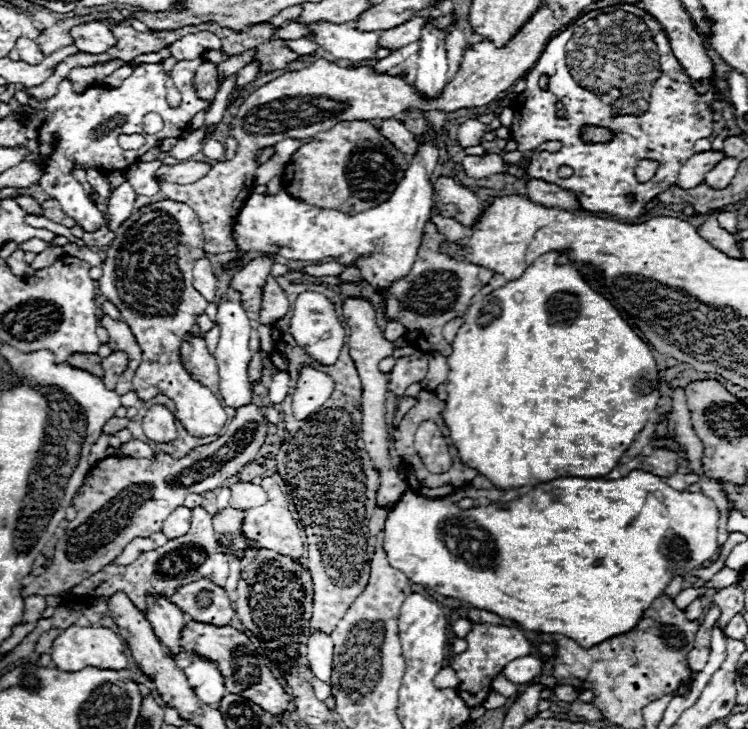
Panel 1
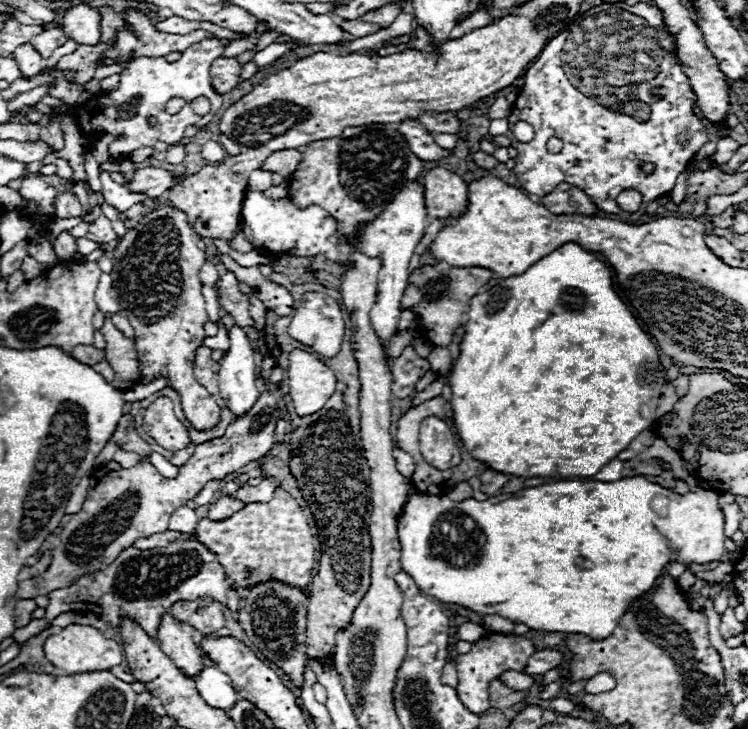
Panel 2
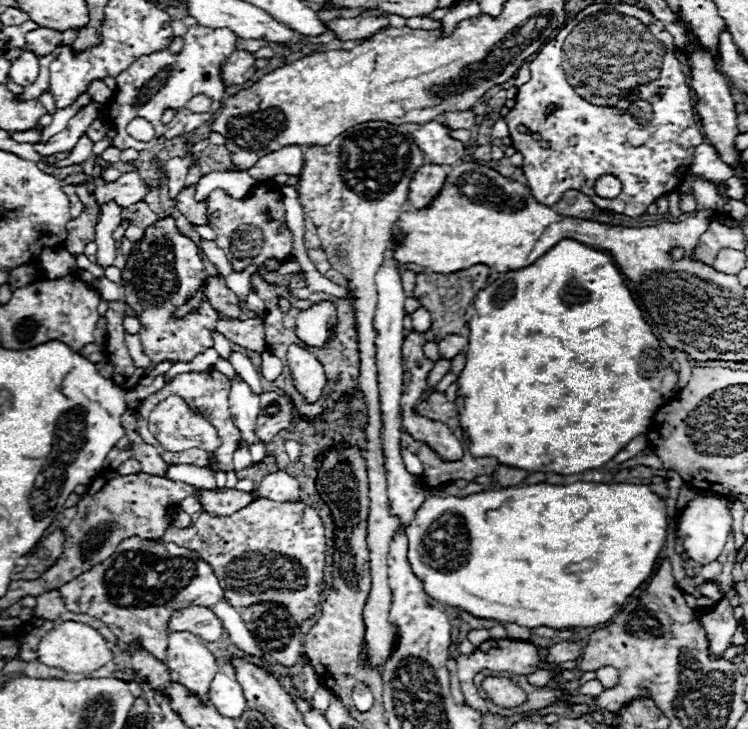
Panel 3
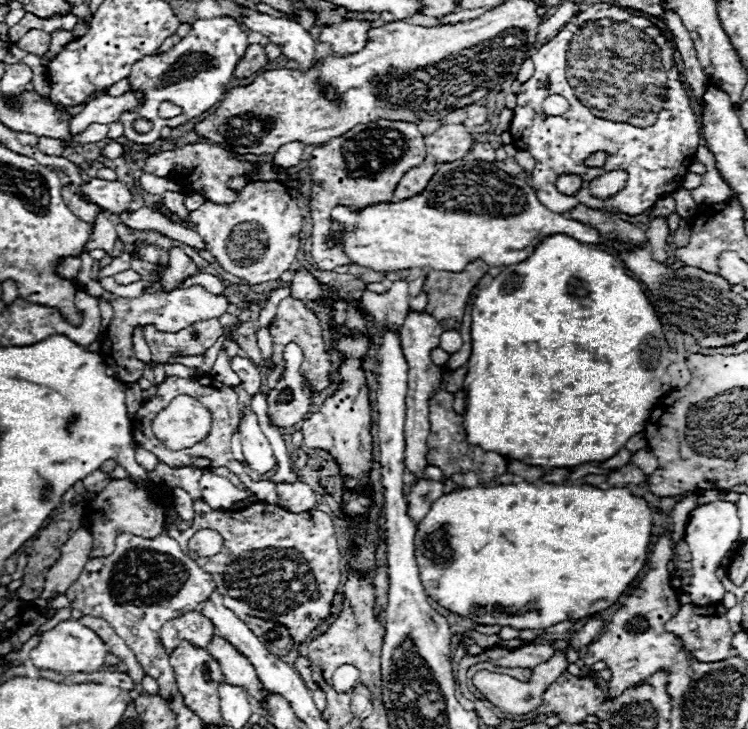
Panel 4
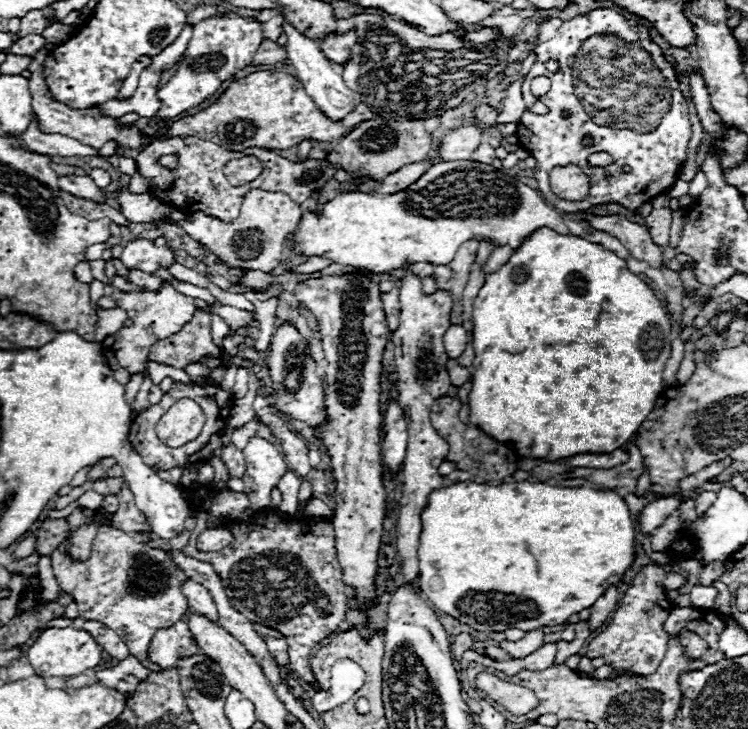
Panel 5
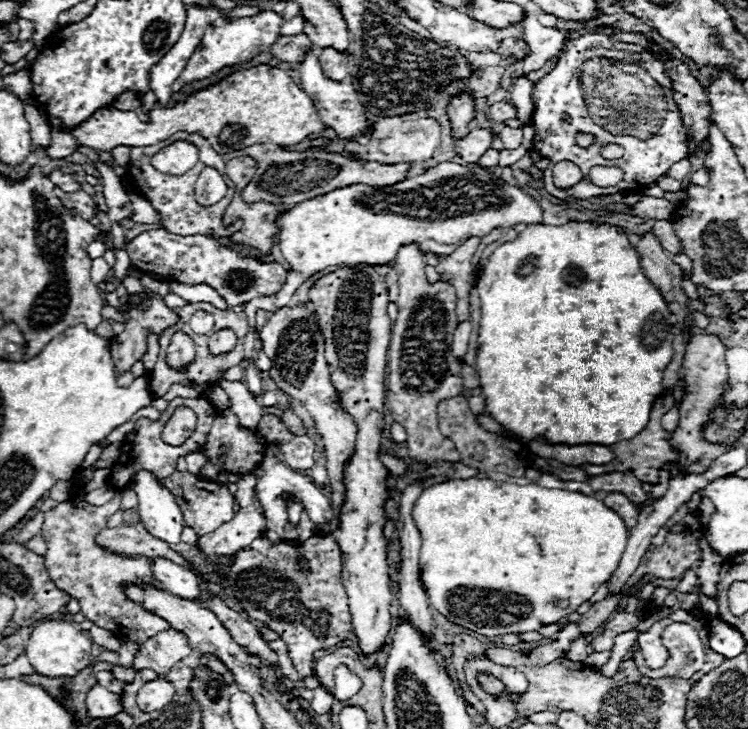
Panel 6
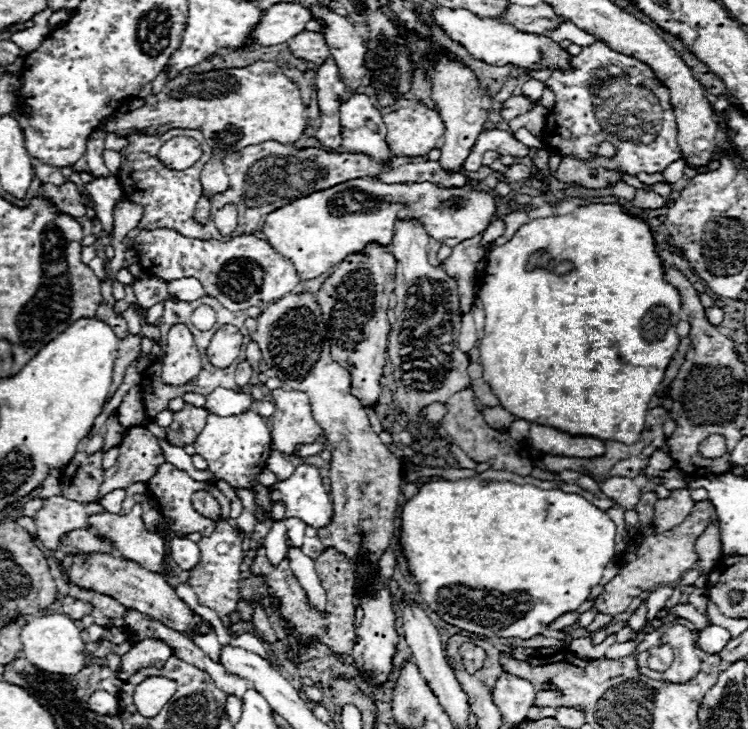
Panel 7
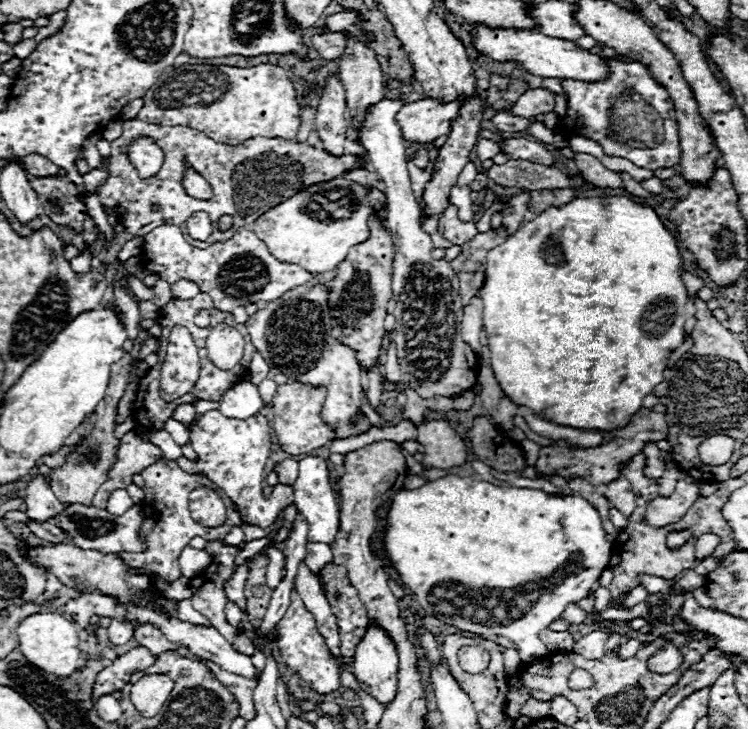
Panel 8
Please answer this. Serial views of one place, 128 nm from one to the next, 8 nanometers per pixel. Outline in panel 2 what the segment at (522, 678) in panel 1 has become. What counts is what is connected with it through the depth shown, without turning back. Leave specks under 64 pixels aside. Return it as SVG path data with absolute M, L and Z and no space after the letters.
M540 650L540 652L534 652L530 656L530 660L522 672L528 676L538 676L538 674L544 674L544 672L560 666L562 660L564 658L558 650Z

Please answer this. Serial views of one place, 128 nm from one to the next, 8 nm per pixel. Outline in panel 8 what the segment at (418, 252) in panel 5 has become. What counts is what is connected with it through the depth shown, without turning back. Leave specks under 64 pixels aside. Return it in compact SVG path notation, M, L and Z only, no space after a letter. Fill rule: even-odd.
M334 178L314 184L274 206L252 224L252 230L278 260L298 264L312 274L322 274L334 270L348 256L352 246L368 240L368 218L372 212L380 214L386 222L384 206L386 196L382 190L346 178ZM450 202L446 206L446 210L438 216L438 230L440 230L440 234L446 240L450 240L452 244L458 244L458 246L468 242L468 240L472 240L478 234L476 222L472 222L472 220L468 220L468 222L458 220L456 206L450 204Z

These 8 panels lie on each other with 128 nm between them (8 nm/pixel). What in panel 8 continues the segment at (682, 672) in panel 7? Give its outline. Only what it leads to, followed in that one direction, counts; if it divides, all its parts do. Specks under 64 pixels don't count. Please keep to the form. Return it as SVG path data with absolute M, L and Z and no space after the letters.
M664 642L662 650L652 654L648 660L648 670L658 672L658 674L668 674L672 670L676 670L680 664L684 662L684 656L680 652L680 648L674 642Z

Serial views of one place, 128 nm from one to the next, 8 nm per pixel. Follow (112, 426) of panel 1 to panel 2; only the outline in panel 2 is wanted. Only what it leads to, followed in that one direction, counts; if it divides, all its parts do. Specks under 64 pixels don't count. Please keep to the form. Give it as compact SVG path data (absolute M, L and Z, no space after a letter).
M129 413L122 416L118 422L118 430L114 430L110 440L126 452L136 452L140 458L148 458L150 454L150 446L134 430L134 417Z

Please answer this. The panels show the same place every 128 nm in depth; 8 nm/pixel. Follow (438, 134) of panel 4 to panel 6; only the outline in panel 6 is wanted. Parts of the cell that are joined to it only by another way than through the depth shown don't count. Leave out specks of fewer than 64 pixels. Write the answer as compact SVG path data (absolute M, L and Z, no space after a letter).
M476 128L476 130L470 130L470 134L466 138L460 138L454 142L454 150L456 150L456 156L460 156L464 162L478 162L478 158L492 146L492 138L496 134L490 132L490 130L484 130L484 128Z

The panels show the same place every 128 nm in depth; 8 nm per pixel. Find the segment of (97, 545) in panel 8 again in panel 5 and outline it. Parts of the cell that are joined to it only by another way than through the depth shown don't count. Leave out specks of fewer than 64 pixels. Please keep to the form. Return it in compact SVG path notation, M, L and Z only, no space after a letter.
M190 578L190 580L182 586L182 592L184 592L184 596L188 598L190 608L192 608L196 614L204 614L204 616L210 618L212 622L218 622L218 620L220 620L218 610L216 610L216 602L210 598L210 592L208 592L202 584L198 584L198 582L194 582L194 580Z

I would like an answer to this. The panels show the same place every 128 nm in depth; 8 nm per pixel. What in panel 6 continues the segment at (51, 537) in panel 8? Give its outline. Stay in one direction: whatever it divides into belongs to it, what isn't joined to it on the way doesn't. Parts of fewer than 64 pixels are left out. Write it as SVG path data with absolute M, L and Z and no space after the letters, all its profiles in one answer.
M142 524L136 526L120 526L120 528L104 528L96 542L104 546L106 550L112 550L116 554L140 554L150 558L170 558L172 562L178 562L180 566L186 566L194 572L194 568L188 564L184 556L174 552L166 542L154 538L150 532L142 528Z

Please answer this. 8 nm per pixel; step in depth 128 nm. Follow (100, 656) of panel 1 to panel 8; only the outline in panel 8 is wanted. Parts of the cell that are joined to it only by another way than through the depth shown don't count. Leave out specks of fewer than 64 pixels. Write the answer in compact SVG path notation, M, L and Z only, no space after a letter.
M58 612L32 614L20 622L20 626L16 628L16 634L18 634L18 644L20 644L18 650L34 666L38 666L54 676L70 676L70 674L74 674L74 670L78 670L78 666L80 666L78 662L80 662L80 654L82 654L78 648L78 642L80 642L78 630L62 614L58 614Z

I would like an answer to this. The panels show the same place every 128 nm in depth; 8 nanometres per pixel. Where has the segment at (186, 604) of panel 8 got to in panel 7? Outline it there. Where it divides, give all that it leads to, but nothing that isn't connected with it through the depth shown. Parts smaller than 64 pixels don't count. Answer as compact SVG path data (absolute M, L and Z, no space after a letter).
M212 630L210 634L206 634L206 636L196 636L196 638L192 638L198 646L202 646L202 650L206 650L206 654L210 654L210 658L214 658L214 662L220 662L220 644L218 644L218 640L216 640L216 632Z

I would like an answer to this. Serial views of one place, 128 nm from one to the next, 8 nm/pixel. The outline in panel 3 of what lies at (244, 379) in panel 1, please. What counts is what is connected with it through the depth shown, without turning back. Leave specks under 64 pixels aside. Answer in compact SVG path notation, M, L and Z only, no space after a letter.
M236 376L230 380L228 402L230 402L230 412L234 418L234 424L242 432L242 438L248 440L248 444L250 444L254 462L260 462L266 456L266 446L260 440L256 440L256 436L254 436L254 424L256 424L258 410L260 410L260 396L254 394L252 388L240 376Z

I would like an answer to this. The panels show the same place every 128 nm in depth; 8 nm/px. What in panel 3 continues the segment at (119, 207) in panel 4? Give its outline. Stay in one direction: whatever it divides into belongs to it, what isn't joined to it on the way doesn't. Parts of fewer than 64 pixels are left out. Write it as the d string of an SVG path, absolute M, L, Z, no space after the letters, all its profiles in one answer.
M99 166L94 167L94 182L96 182L96 198L100 204L116 200L122 208L142 202L146 192L152 188L150 182L142 180L138 172L124 172L116 182L102 182Z

